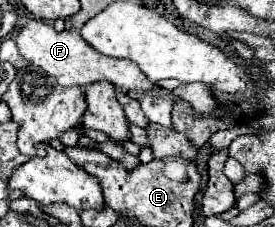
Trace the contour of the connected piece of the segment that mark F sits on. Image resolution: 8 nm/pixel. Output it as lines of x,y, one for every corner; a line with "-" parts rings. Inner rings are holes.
32,17
16,35
16,45
20,49
20,55
26,57
32,65
42,67
48,75
56,77
58,85
62,87
70,87
70,85
88,85
94,81
110,81
120,89
128,89
128,91
138,91
138,93
148,93
158,89
158,85
154,85
152,81
146,79
146,75
142,75
142,71
134,65
134,61
130,59
114,59
114,57
106,57
100,55
98,51
94,51
88,43
84,43
84,39
80,37
78,29
64,29
64,31
56,31
52,25
44,23
42,19

